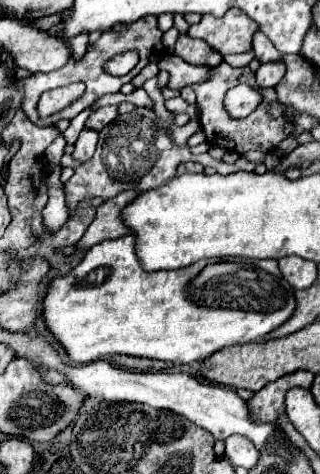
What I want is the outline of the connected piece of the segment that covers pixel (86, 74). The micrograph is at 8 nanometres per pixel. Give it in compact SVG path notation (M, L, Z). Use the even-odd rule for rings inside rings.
M144 16L144 18L136 20L134 24L117 24L111 31L102 32L102 36L100 36L94 44L88 44L86 54L84 54L80 60L70 58L70 60L66 62L66 66L62 66L62 68L58 68L58 70L52 70L52 72L46 72L46 74L38 72L38 74L32 74L32 76L28 76L28 78L18 80L16 84L18 84L18 88L22 88L22 94L24 94L24 98L22 98L22 110L24 110L26 116L28 116L32 122L36 122L38 126L52 126L52 124L56 124L56 122L62 120L62 118L72 120L76 114L80 114L84 108L88 108L88 106L90 106L94 100L98 100L100 96L118 92L118 90L122 88L122 84L130 82L148 62L160 62L160 60L164 58L164 54L166 54L166 50L164 50L164 44L162 44L162 32L160 32L158 26L156 26L156 16ZM126 50L136 50L136 52L140 54L138 66L136 66L134 70L130 70L126 76L118 76L118 78L106 74L106 72L104 72L104 62L106 62L108 58L116 56L116 54L126 52ZM74 82L84 82L84 84L86 84L84 96L78 98L76 102L72 102L70 106L66 106L64 110L60 110L60 112L56 112L56 114L52 114L52 116L48 116L48 118L40 118L40 116L38 116L38 110L36 110L40 96L42 96L46 90L60 88L60 86L74 84Z

